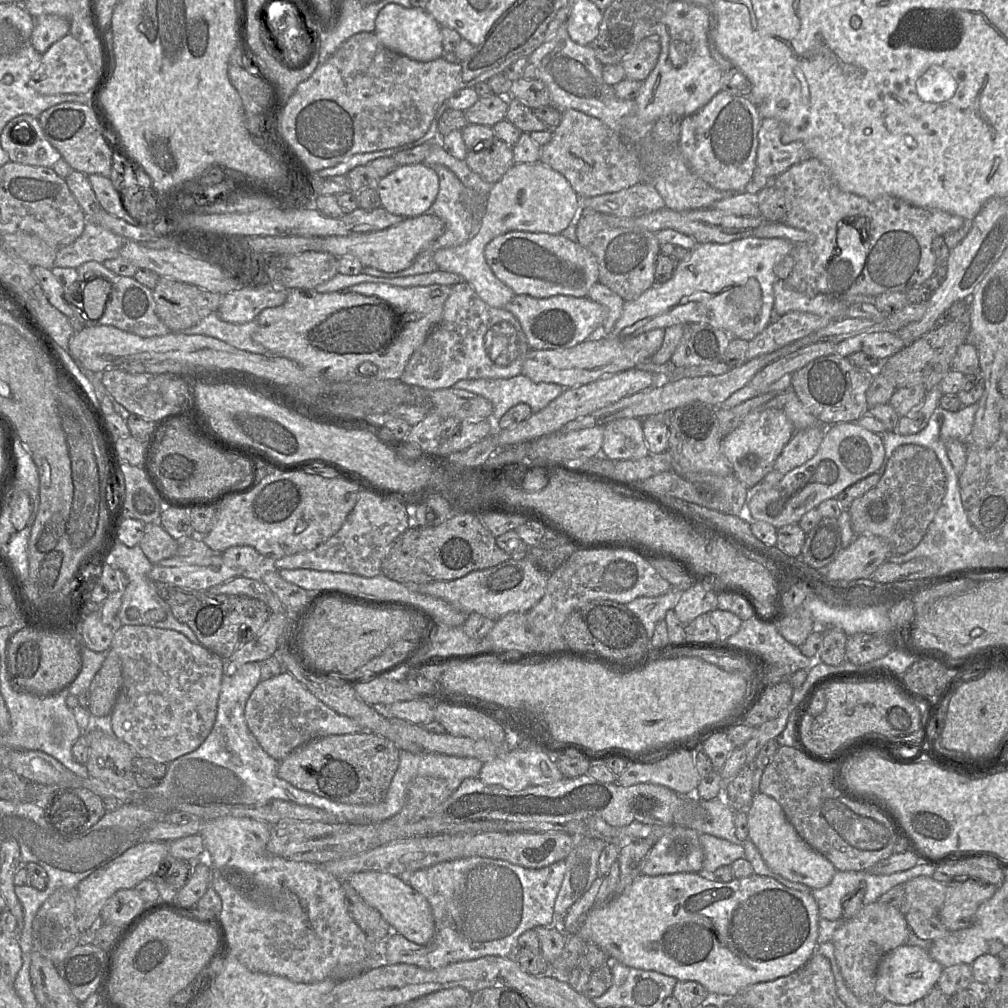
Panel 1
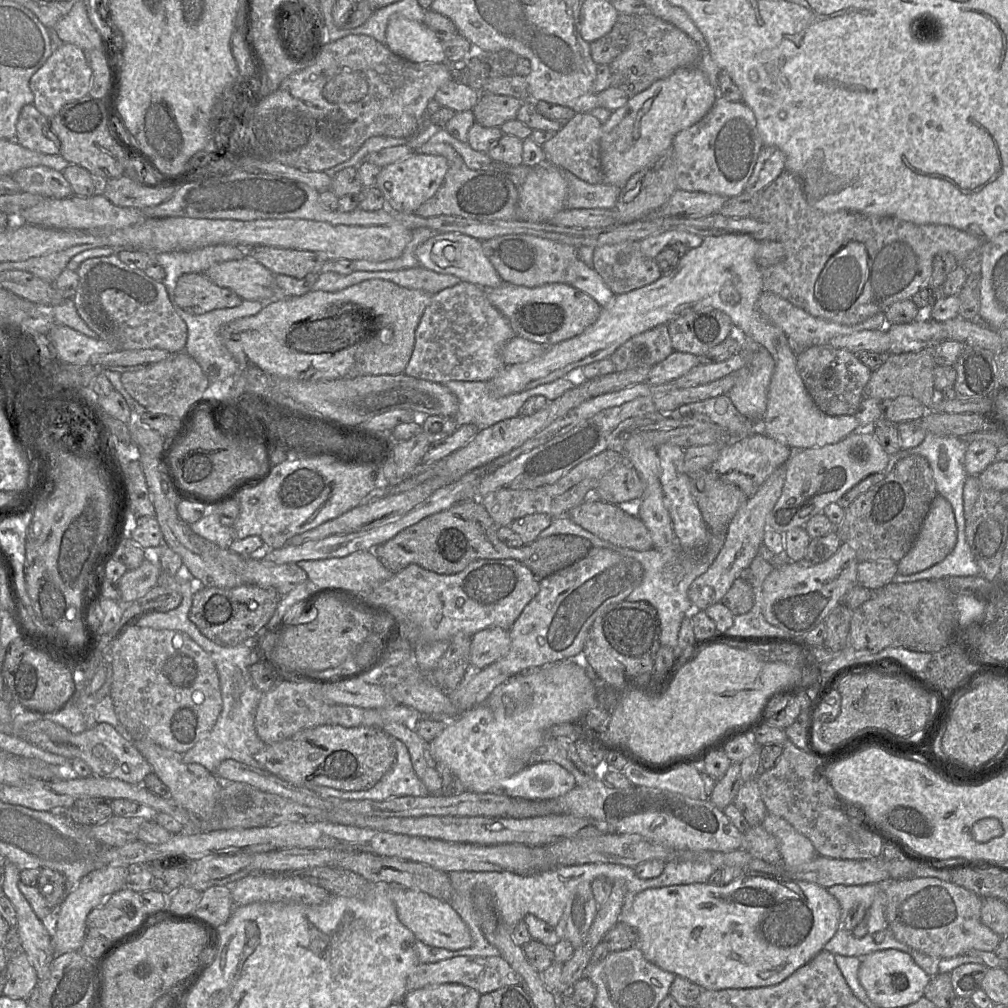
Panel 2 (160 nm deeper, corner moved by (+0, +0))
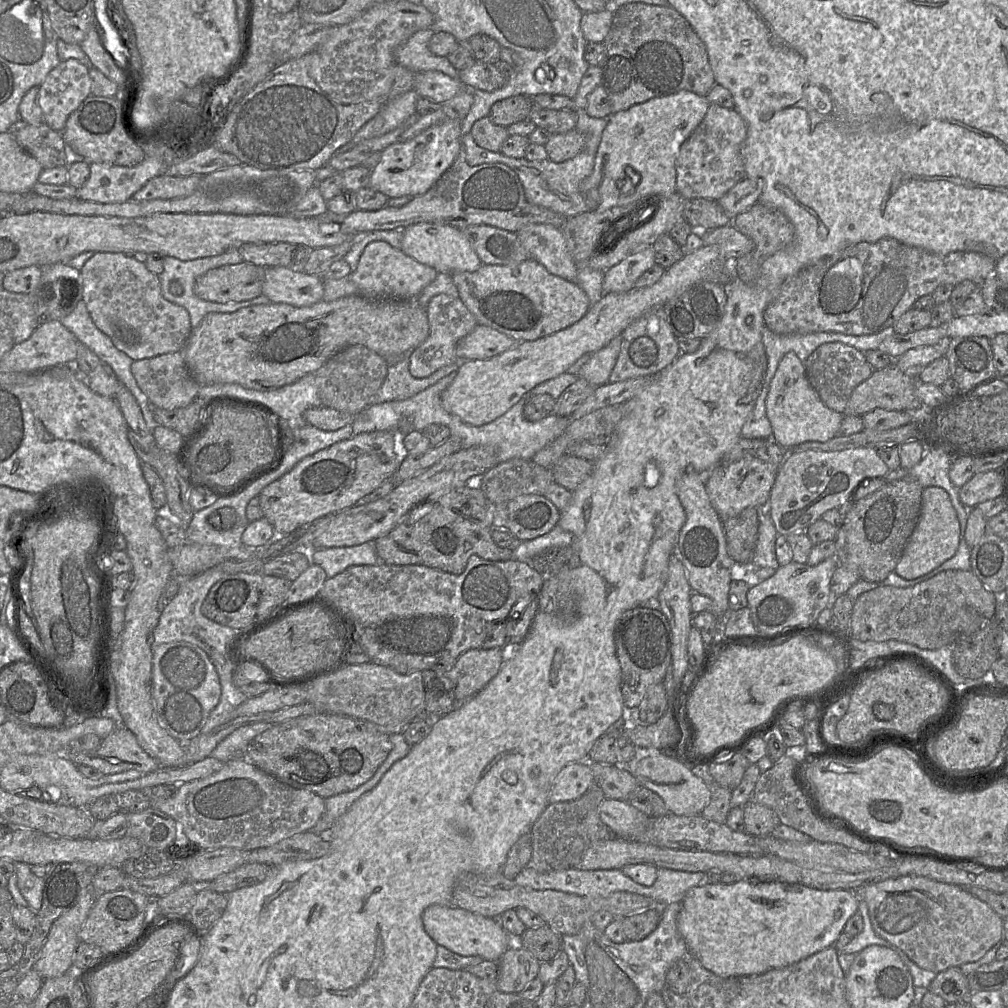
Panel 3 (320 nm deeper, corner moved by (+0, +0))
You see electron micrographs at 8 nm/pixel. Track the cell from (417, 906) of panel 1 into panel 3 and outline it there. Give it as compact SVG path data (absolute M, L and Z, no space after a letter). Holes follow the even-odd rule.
M431 905L422 914L426 933L440 946L462 955L480 956L484 960L498 962L501 956L516 944L497 918L485 917L456 906Z

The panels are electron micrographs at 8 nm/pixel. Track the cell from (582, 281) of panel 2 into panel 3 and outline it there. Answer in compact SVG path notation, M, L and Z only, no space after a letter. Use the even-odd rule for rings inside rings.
M528 224L516 232L519 241L528 253L529 259L542 264L548 272L567 281L577 281L578 265L570 254L561 228L550 224Z

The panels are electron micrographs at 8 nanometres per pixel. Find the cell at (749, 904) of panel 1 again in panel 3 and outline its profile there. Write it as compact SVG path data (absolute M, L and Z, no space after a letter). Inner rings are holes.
M740 879L733 884L703 883L687 891L681 901L682 908L677 920L678 932L688 947L688 956L697 958L702 966L723 978L749 976L765 973L771 969L782 968L807 958L835 944L838 936L844 931L844 925L858 911L859 898L854 890L819 890L802 884L788 884L779 881L755 881L755 879Z

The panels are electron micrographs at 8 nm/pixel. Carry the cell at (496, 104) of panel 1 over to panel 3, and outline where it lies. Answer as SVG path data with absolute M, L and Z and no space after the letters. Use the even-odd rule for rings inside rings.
M516 95L494 103L488 117L494 124L507 128L511 124L529 119L532 107L531 97Z

